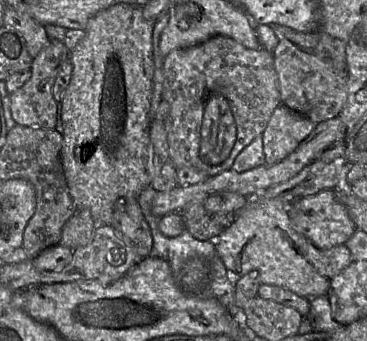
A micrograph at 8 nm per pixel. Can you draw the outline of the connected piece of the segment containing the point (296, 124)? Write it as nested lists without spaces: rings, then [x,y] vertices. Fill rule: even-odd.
[[[280,104],[273,111],[261,134],[265,165],[283,160],[311,133],[315,123],[307,117]]]

